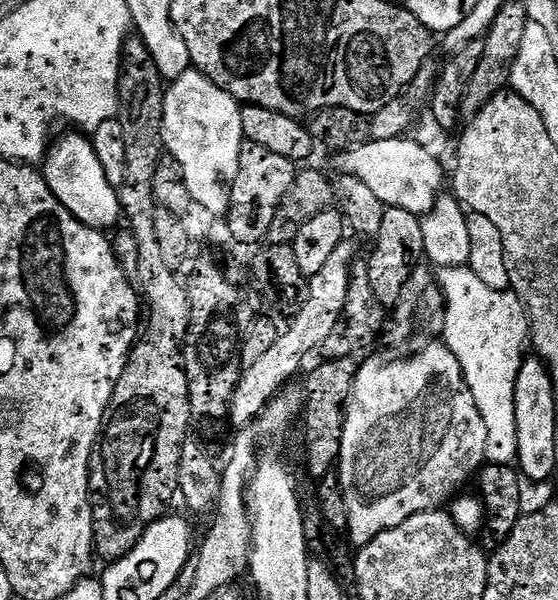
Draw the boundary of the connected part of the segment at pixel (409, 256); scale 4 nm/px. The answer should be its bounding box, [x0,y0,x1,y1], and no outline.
[369,208,425,310]

